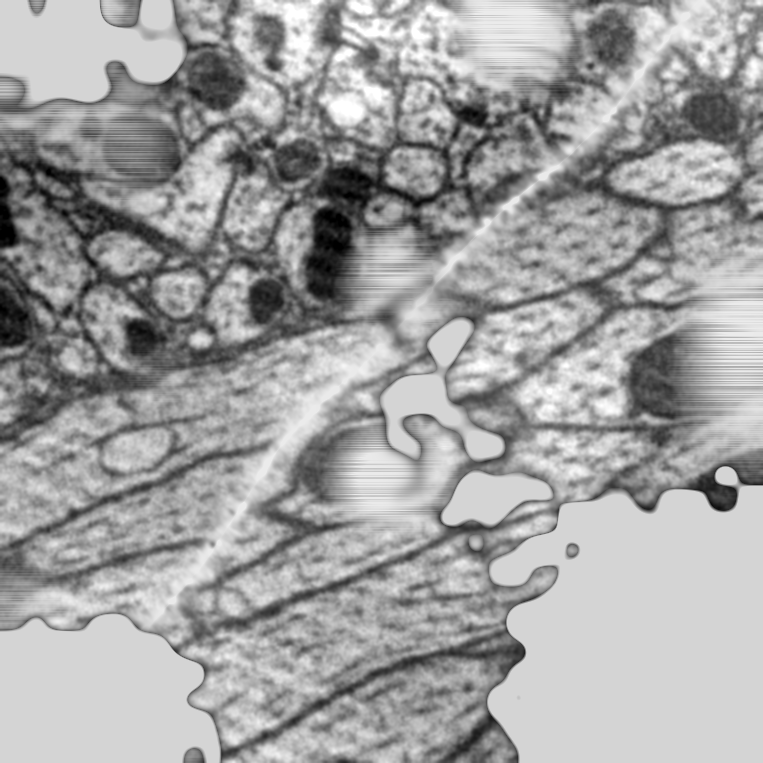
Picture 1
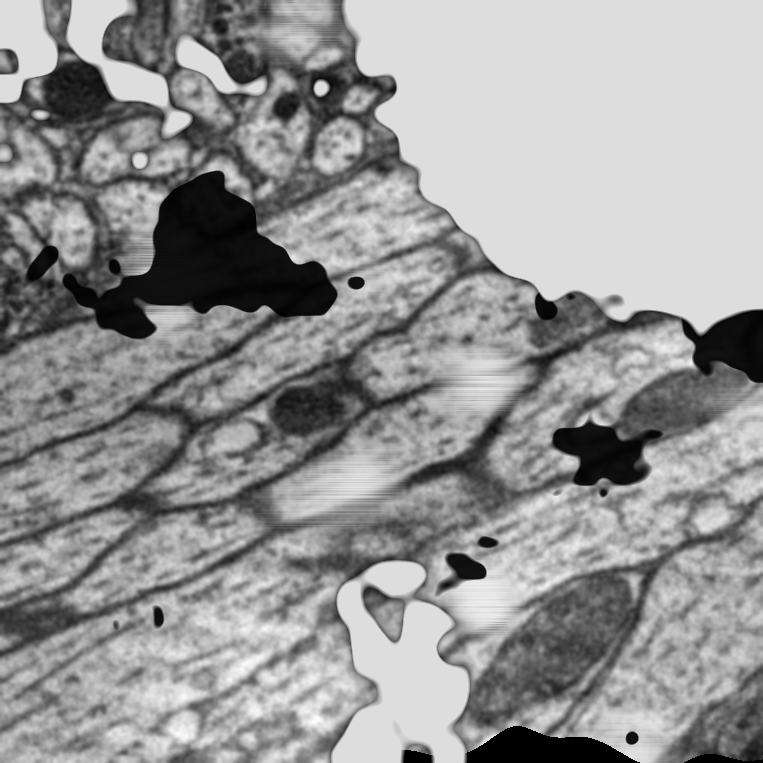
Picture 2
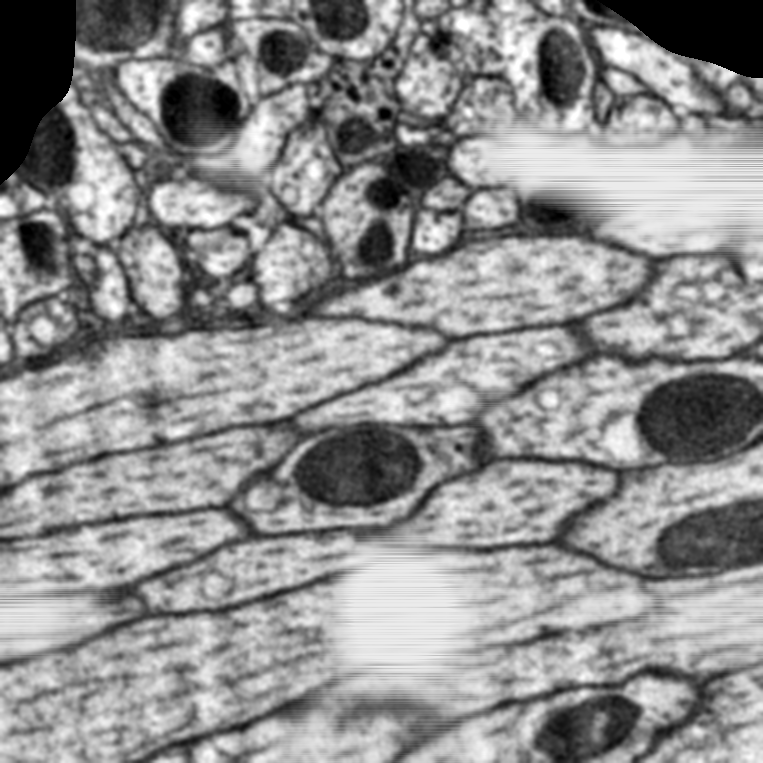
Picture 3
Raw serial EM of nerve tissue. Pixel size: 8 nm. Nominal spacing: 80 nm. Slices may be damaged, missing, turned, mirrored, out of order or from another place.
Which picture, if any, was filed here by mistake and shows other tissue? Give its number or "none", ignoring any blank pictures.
none

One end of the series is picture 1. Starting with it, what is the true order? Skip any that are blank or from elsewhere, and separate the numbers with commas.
1, 3, 2

